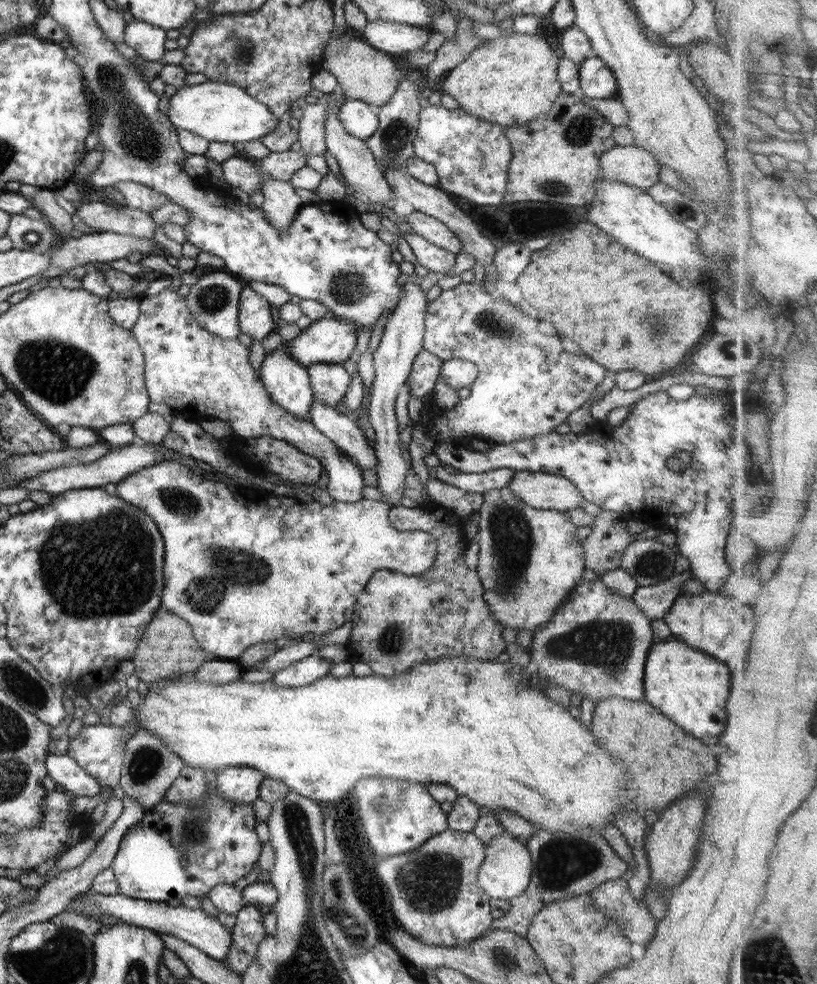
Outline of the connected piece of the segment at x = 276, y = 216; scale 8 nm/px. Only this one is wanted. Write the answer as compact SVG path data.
M268 175L263 176L263 181L262 194L264 195L264 202L261 205L261 209L265 212L264 216L276 228L287 229L295 214L303 207L302 199L298 197L290 182L282 182L283 180L273 179Z

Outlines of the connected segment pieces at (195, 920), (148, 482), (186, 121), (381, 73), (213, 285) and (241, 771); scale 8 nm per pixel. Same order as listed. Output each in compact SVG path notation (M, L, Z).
M92 890L84 895L79 895L76 901L78 901L76 905L82 907L80 915L88 919L98 919L100 915L110 915L122 923L180 938L180 941L198 948L204 952L204 955L216 960L223 961L232 948L231 930L227 930L217 918L208 916L203 909L190 910L178 902L148 902L148 900L136 900L122 894L104 896L104 894L98 894Z
M165 461L155 466L144 468L128 475L117 483L116 496L125 500L132 506L137 506L150 516L154 525L158 527L164 544L164 594L162 602L172 614L184 618L192 627L196 640L200 646L209 652L211 657L236 661L236 659L249 646L262 641L276 641L284 638L297 638L308 632L315 634L316 638L322 634L342 626L351 621L353 606L357 603L357 596L364 590L376 569L392 569L405 575L420 575L427 571L435 561L437 555L437 540L426 532L407 531L400 532L388 521L388 511L393 507L384 501L360 499L353 503L343 503L334 500L332 505L323 505L318 501L304 502L292 497L276 497L262 490L255 490L241 485L228 485L226 482L208 480L200 473L190 470L186 465L177 461Z
M211 80L179 88L170 98L167 116L177 129L194 132L209 143L258 141L261 136L277 129L277 118L266 104L239 86Z
M351 30L346 32L344 40L340 40L334 32L322 54L321 68L337 78L341 86L340 93L346 99L362 100L377 110L397 91L398 83L404 76L390 55L372 48L360 35L355 35Z
M225 269L204 276L190 287L190 293L185 298L190 312L195 319L208 329L208 332L226 340L236 339L239 329L239 300L242 287L245 285L239 278L226 272Z
M223 768L215 773L217 793L237 803L252 803L259 797L265 774L257 768Z

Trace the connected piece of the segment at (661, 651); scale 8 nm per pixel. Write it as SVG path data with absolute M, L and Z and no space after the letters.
M671 637L665 641L654 643L649 648L643 676L645 700L686 732L712 745L725 727L726 710L724 710L724 706L726 706L726 698L730 692L730 674L732 672L727 668L725 662L686 644L684 641Z

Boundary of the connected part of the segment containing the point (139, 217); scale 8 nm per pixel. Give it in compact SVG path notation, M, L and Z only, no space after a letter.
M100 200L82 204L75 213L82 219L83 225L87 224L92 229L98 229L99 232L106 231L136 238L153 238L154 230L158 228L149 212L142 212L133 206L104 204Z

